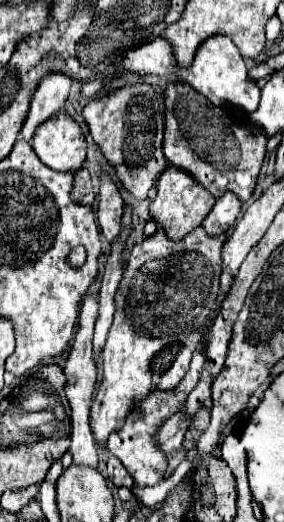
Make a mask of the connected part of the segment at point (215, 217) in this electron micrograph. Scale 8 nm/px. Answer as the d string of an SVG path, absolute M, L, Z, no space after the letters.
M225 192L225 196L217 198L213 210L203 220L205 232L209 236L227 232L231 228L231 224L235 222L235 218L239 216L239 212L241 212L241 200L237 200L237 196L233 196L233 192Z

